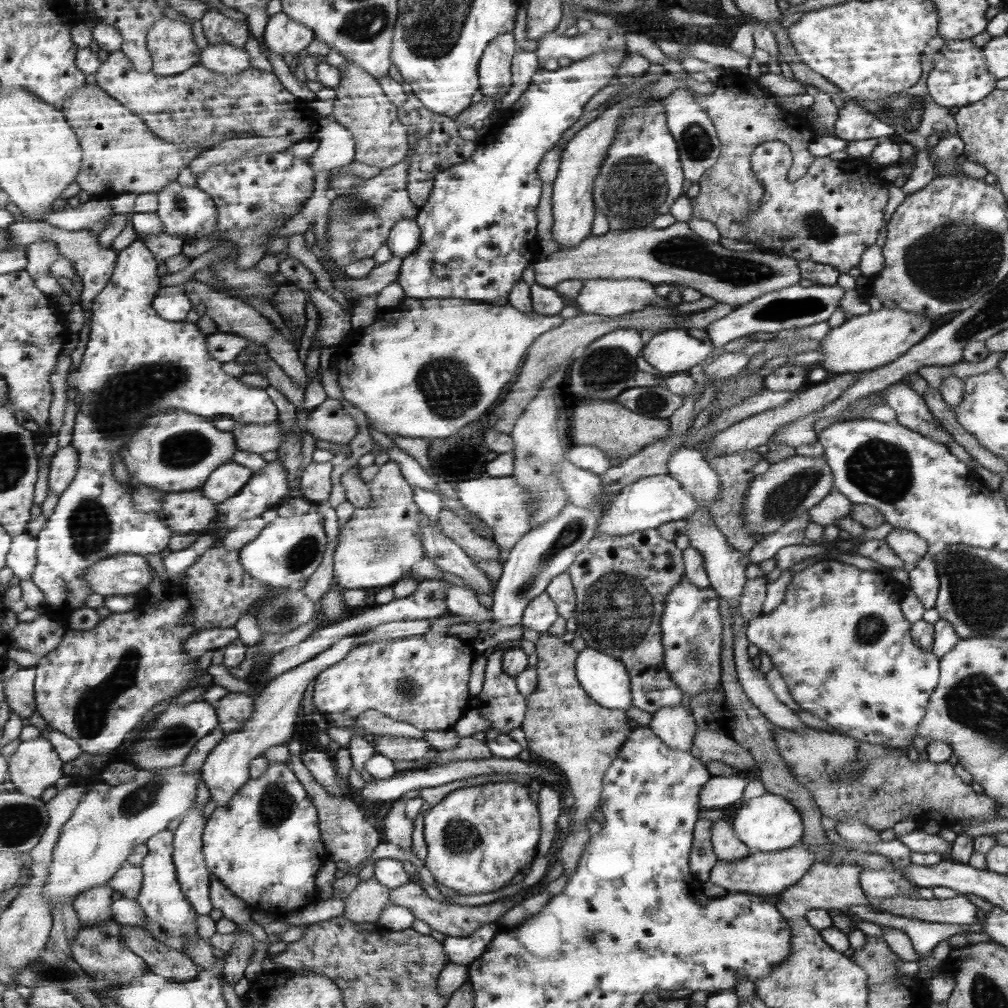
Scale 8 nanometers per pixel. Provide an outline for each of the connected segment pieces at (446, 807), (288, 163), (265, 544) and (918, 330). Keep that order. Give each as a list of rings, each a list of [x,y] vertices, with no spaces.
[[[497,782],[469,786],[449,792],[428,810],[423,818],[423,841],[426,846],[424,867],[435,883],[454,890],[458,895],[494,892],[508,885],[509,880],[535,856],[539,836],[539,814],[523,786],[513,782]]]
[[[263,152],[257,156],[247,156],[243,160],[235,160],[231,162],[220,162],[213,168],[204,170],[200,176],[196,178],[196,187],[205,191],[214,202],[217,211],[216,230],[224,232],[223,240],[232,240],[236,242],[237,254],[240,260],[237,262],[239,269],[253,269],[257,261],[264,256],[261,244],[265,244],[269,239],[265,233],[273,228],[281,227],[283,223],[291,216],[298,212],[298,208],[303,203],[299,203],[308,196],[312,189],[312,171],[308,160],[295,159],[291,155],[281,152]]]
[[[311,504],[307,513],[293,517],[275,517],[259,531],[251,542],[239,549],[240,563],[247,573],[255,580],[273,590],[295,584],[307,578],[321,564],[325,534],[317,524],[319,516],[315,512],[317,504]]]
[[[882,307],[879,311],[852,317],[830,329],[827,336],[821,340],[818,350],[822,361],[819,366],[836,375],[863,373],[885,366],[925,339],[932,332],[932,321],[933,318],[907,313],[897,307],[891,310]]]

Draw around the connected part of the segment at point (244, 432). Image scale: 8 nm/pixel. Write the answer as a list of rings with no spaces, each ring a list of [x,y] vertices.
[[[279,420],[271,425],[253,425],[234,422],[234,433],[237,447],[243,452],[261,455],[265,451],[275,451],[282,439]]]

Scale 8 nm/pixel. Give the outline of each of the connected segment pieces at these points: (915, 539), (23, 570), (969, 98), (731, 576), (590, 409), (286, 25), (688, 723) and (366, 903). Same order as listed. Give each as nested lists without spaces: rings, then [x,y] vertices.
[[[894,528],[886,534],[884,541],[887,547],[895,554],[897,559],[902,560],[908,569],[916,564],[929,553],[929,545],[917,533],[907,529]]]
[[[28,533],[12,538],[11,550],[6,566],[13,570],[18,579],[31,579],[37,564],[38,537]]]
[[[970,39],[946,40],[939,50],[930,53],[932,70],[926,79],[927,92],[932,101],[943,108],[961,108],[985,99],[996,82],[988,70],[982,49]]]
[[[700,524],[699,526],[687,526],[686,534],[689,537],[690,545],[698,549],[705,561],[706,575],[709,577],[709,588],[714,589],[719,600],[724,600],[728,604],[739,602],[741,588],[747,582],[746,568],[749,566],[750,558],[745,554],[740,554],[738,549],[732,546],[718,531],[713,524]]]
[[[579,400],[573,416],[571,416],[570,445],[594,446],[615,457],[609,463],[609,467],[619,466],[628,456],[635,454],[644,446],[650,445],[668,436],[668,420],[655,419],[640,416],[638,413],[630,412],[625,406],[615,403],[613,400]]]
[[[279,11],[268,16],[262,42],[265,50],[283,55],[285,52],[296,54],[305,49],[314,39],[313,31],[303,24],[293,22],[286,14]]]
[[[681,704],[660,708],[651,714],[648,727],[660,737],[669,749],[688,752],[695,734],[696,724]]]
[[[370,877],[362,882],[343,900],[342,915],[352,923],[375,923],[380,912],[389,904],[391,892]]]

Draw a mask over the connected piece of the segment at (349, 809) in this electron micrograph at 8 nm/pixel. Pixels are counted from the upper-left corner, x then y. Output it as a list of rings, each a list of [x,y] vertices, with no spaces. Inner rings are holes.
[[[289,756],[287,768],[294,771],[294,776],[305,786],[306,793],[309,794],[314,807],[318,808],[319,829],[322,830],[323,844],[326,844],[327,850],[330,852],[331,861],[343,860],[343,862],[347,862],[349,867],[353,868],[356,864],[367,858],[373,848],[382,840],[381,835],[375,831],[371,824],[365,822],[363,812],[351,800],[351,796],[345,796],[341,801],[331,798],[323,790],[323,787],[313,781],[313,777],[303,767],[299,757]]]

